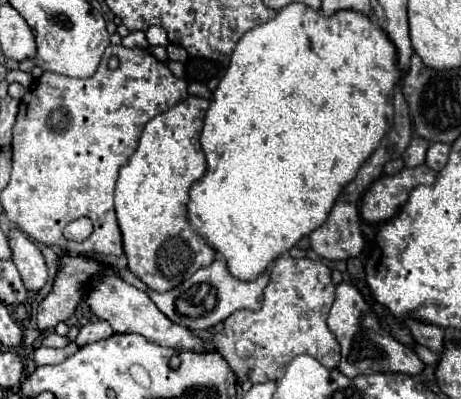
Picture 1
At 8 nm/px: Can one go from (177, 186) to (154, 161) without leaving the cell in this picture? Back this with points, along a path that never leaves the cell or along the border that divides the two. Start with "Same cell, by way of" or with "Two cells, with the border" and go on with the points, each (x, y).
Same cell, by way of (178, 185), (158, 169)

